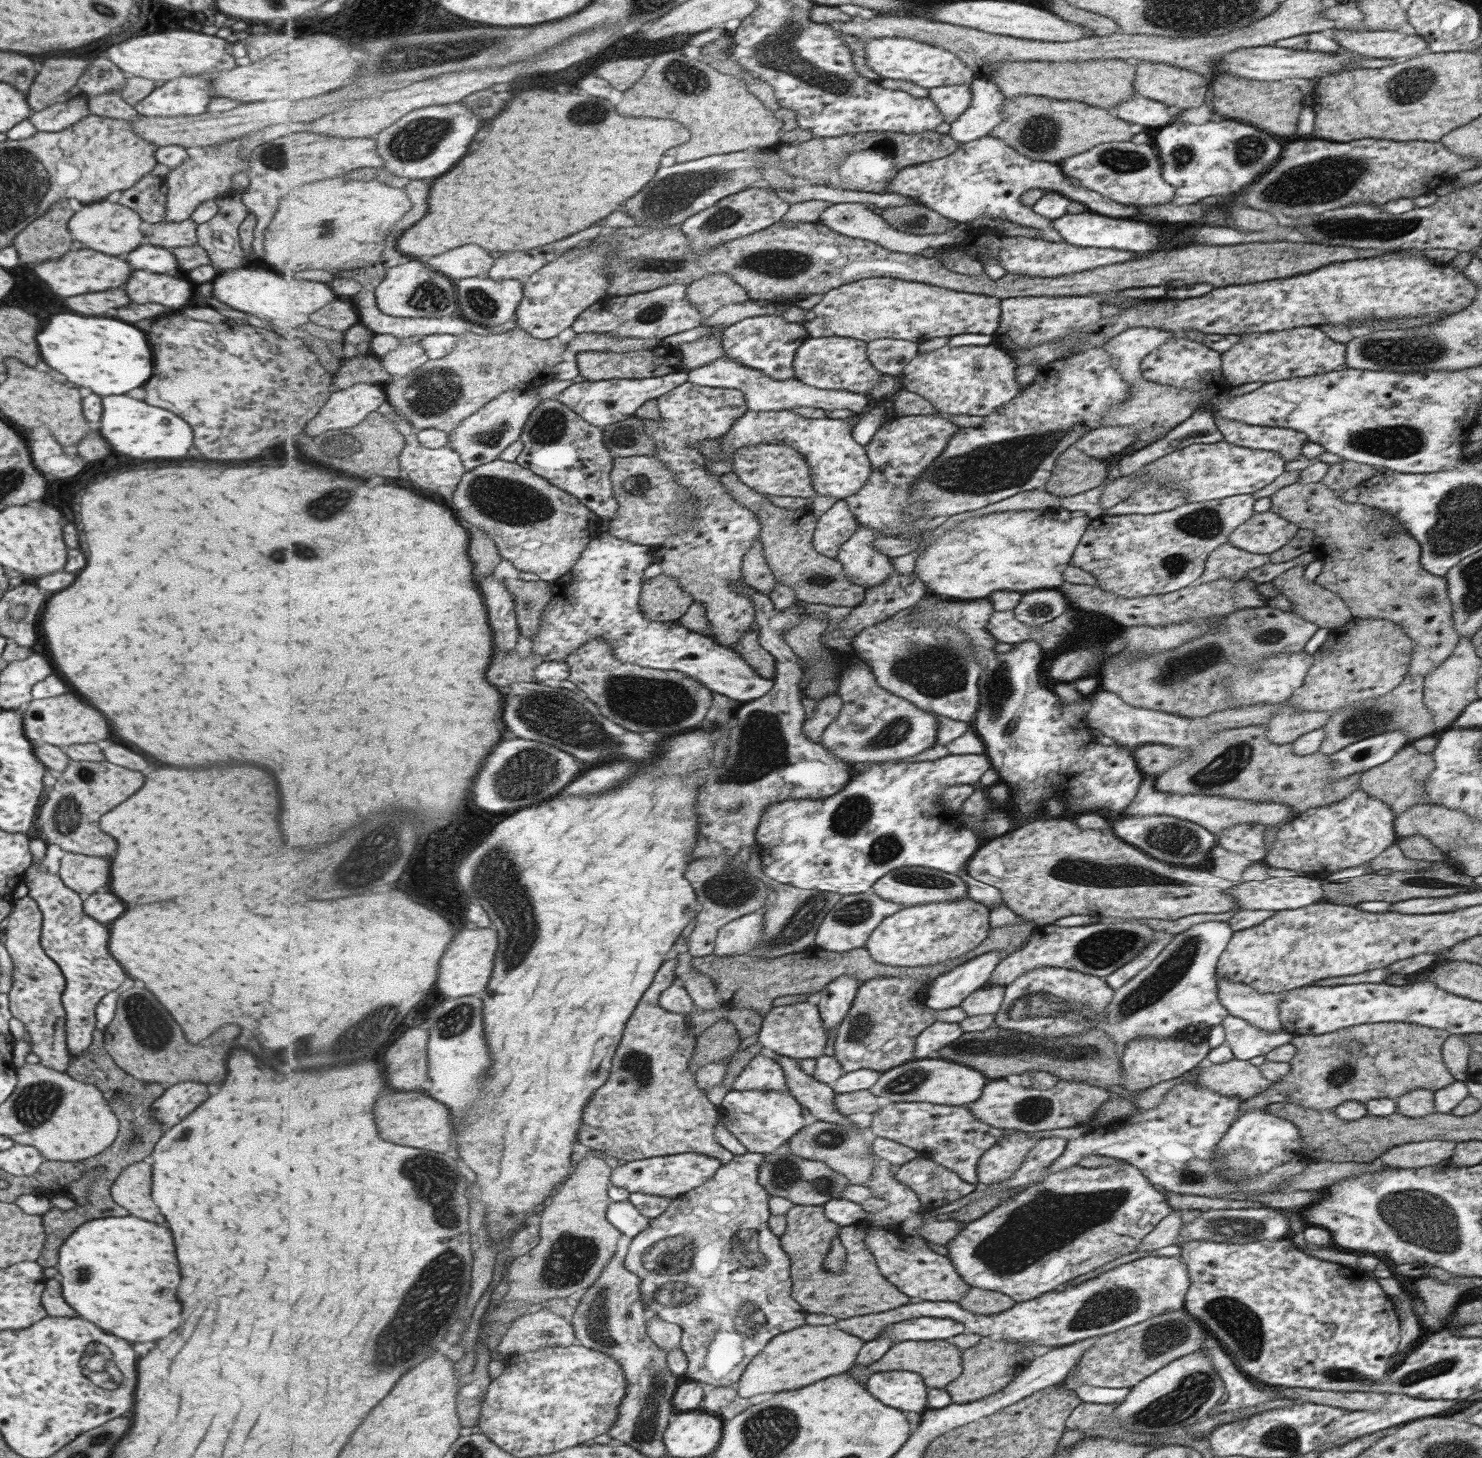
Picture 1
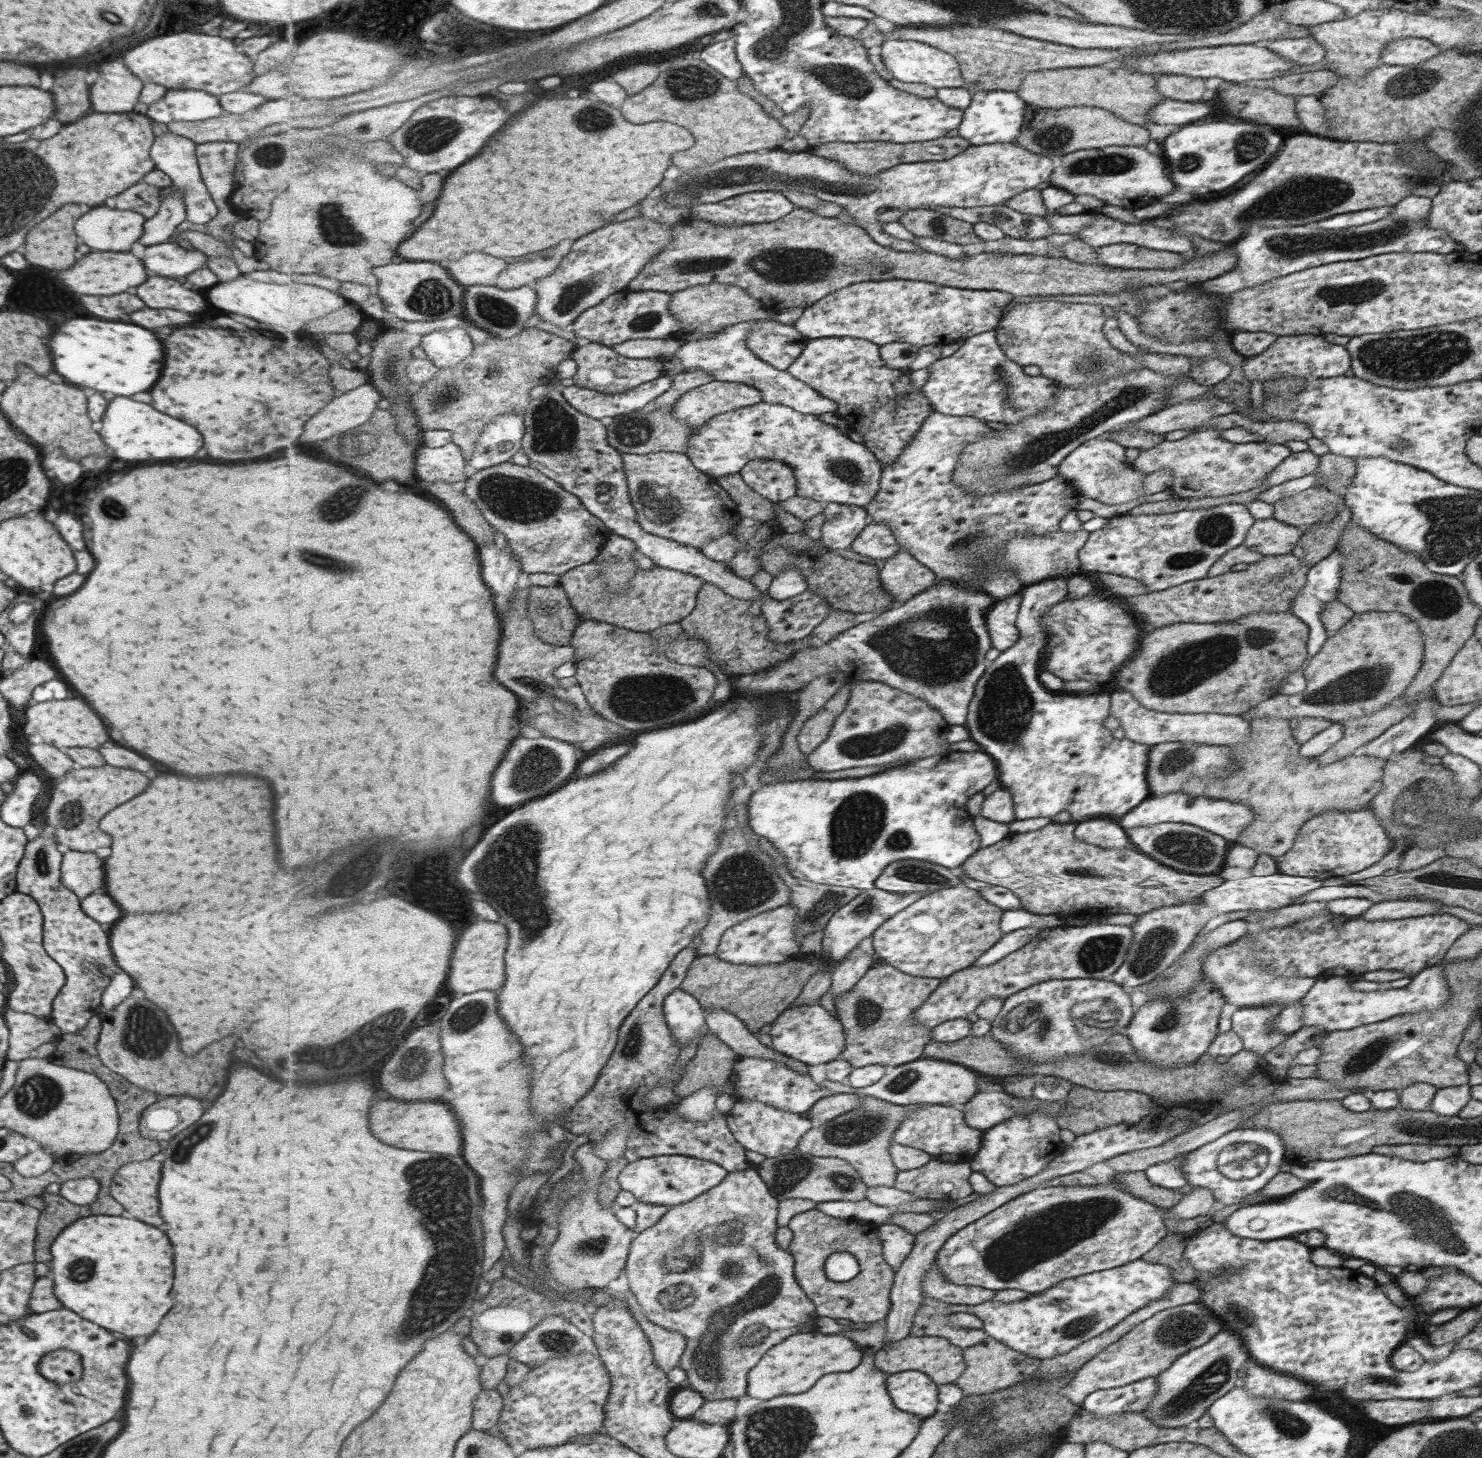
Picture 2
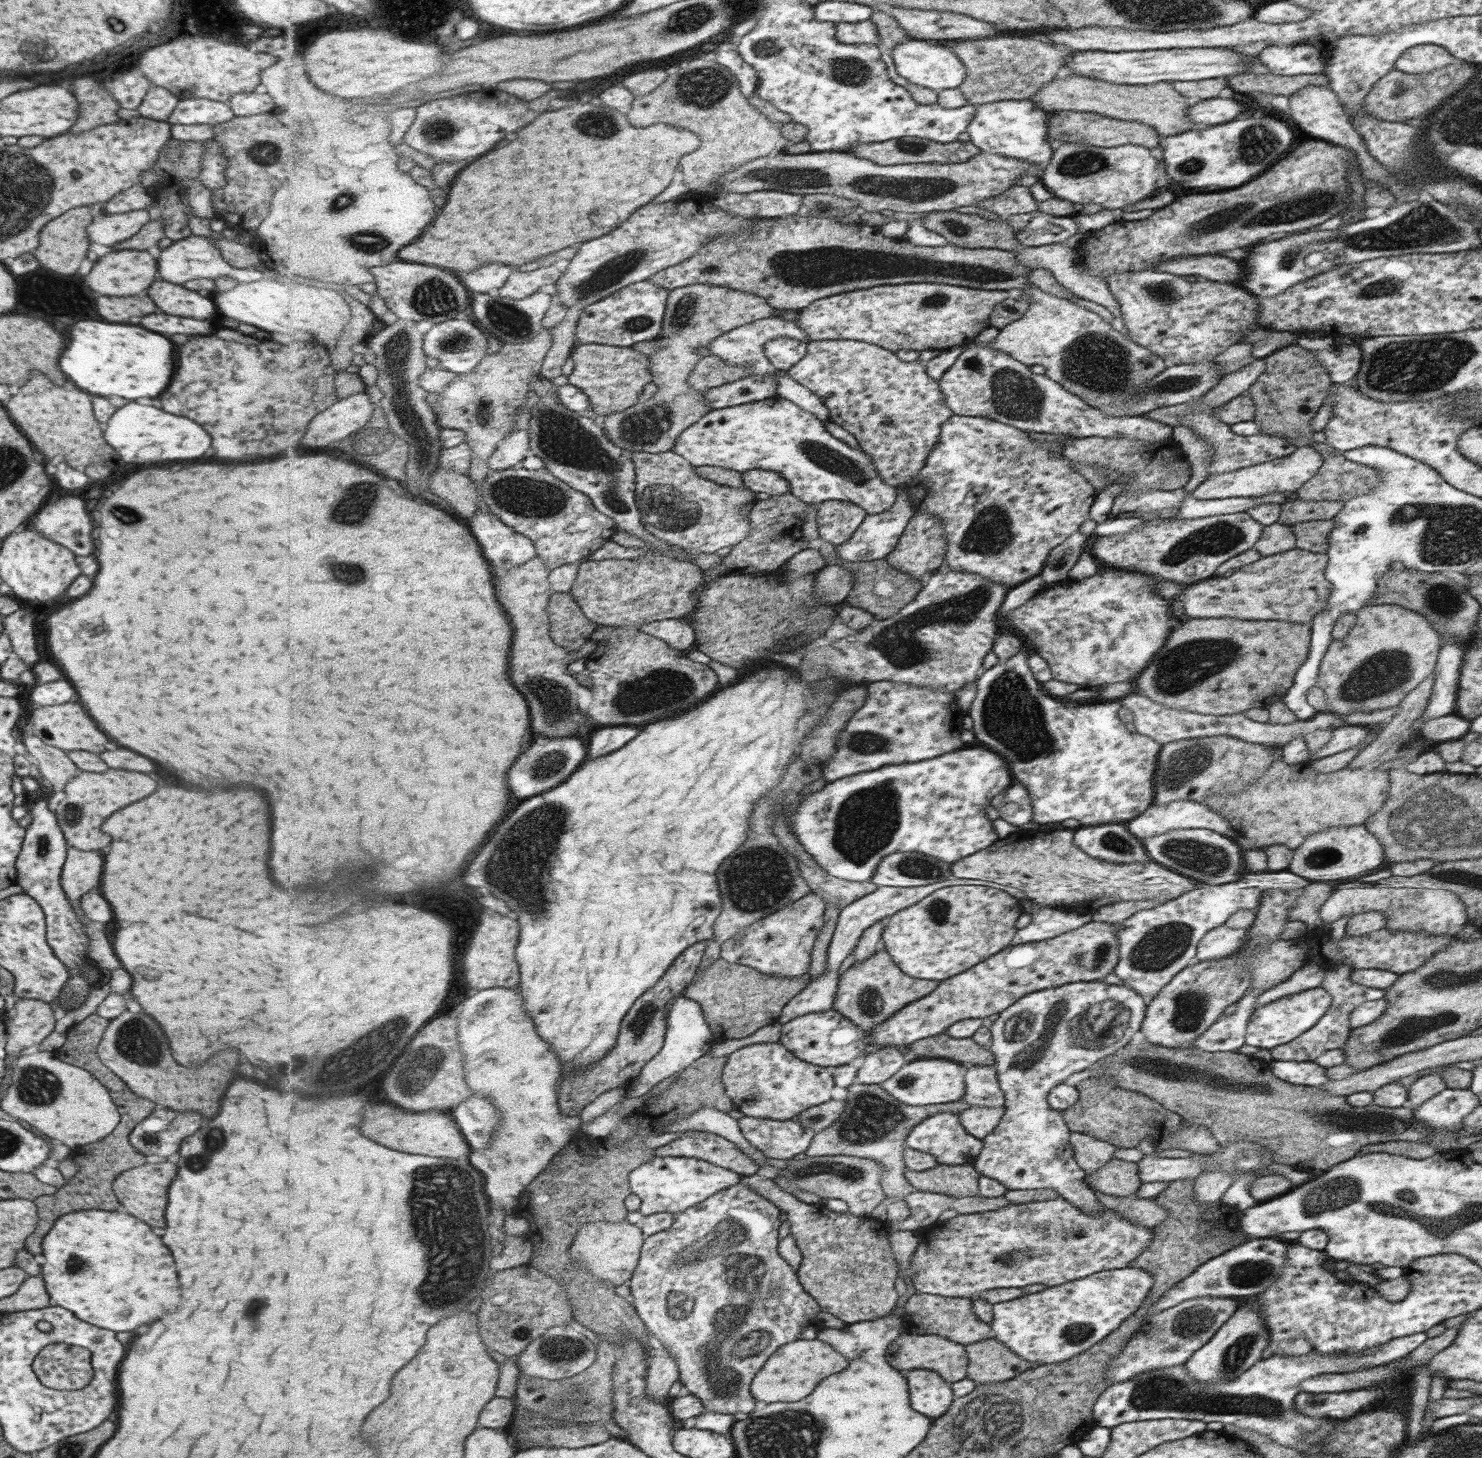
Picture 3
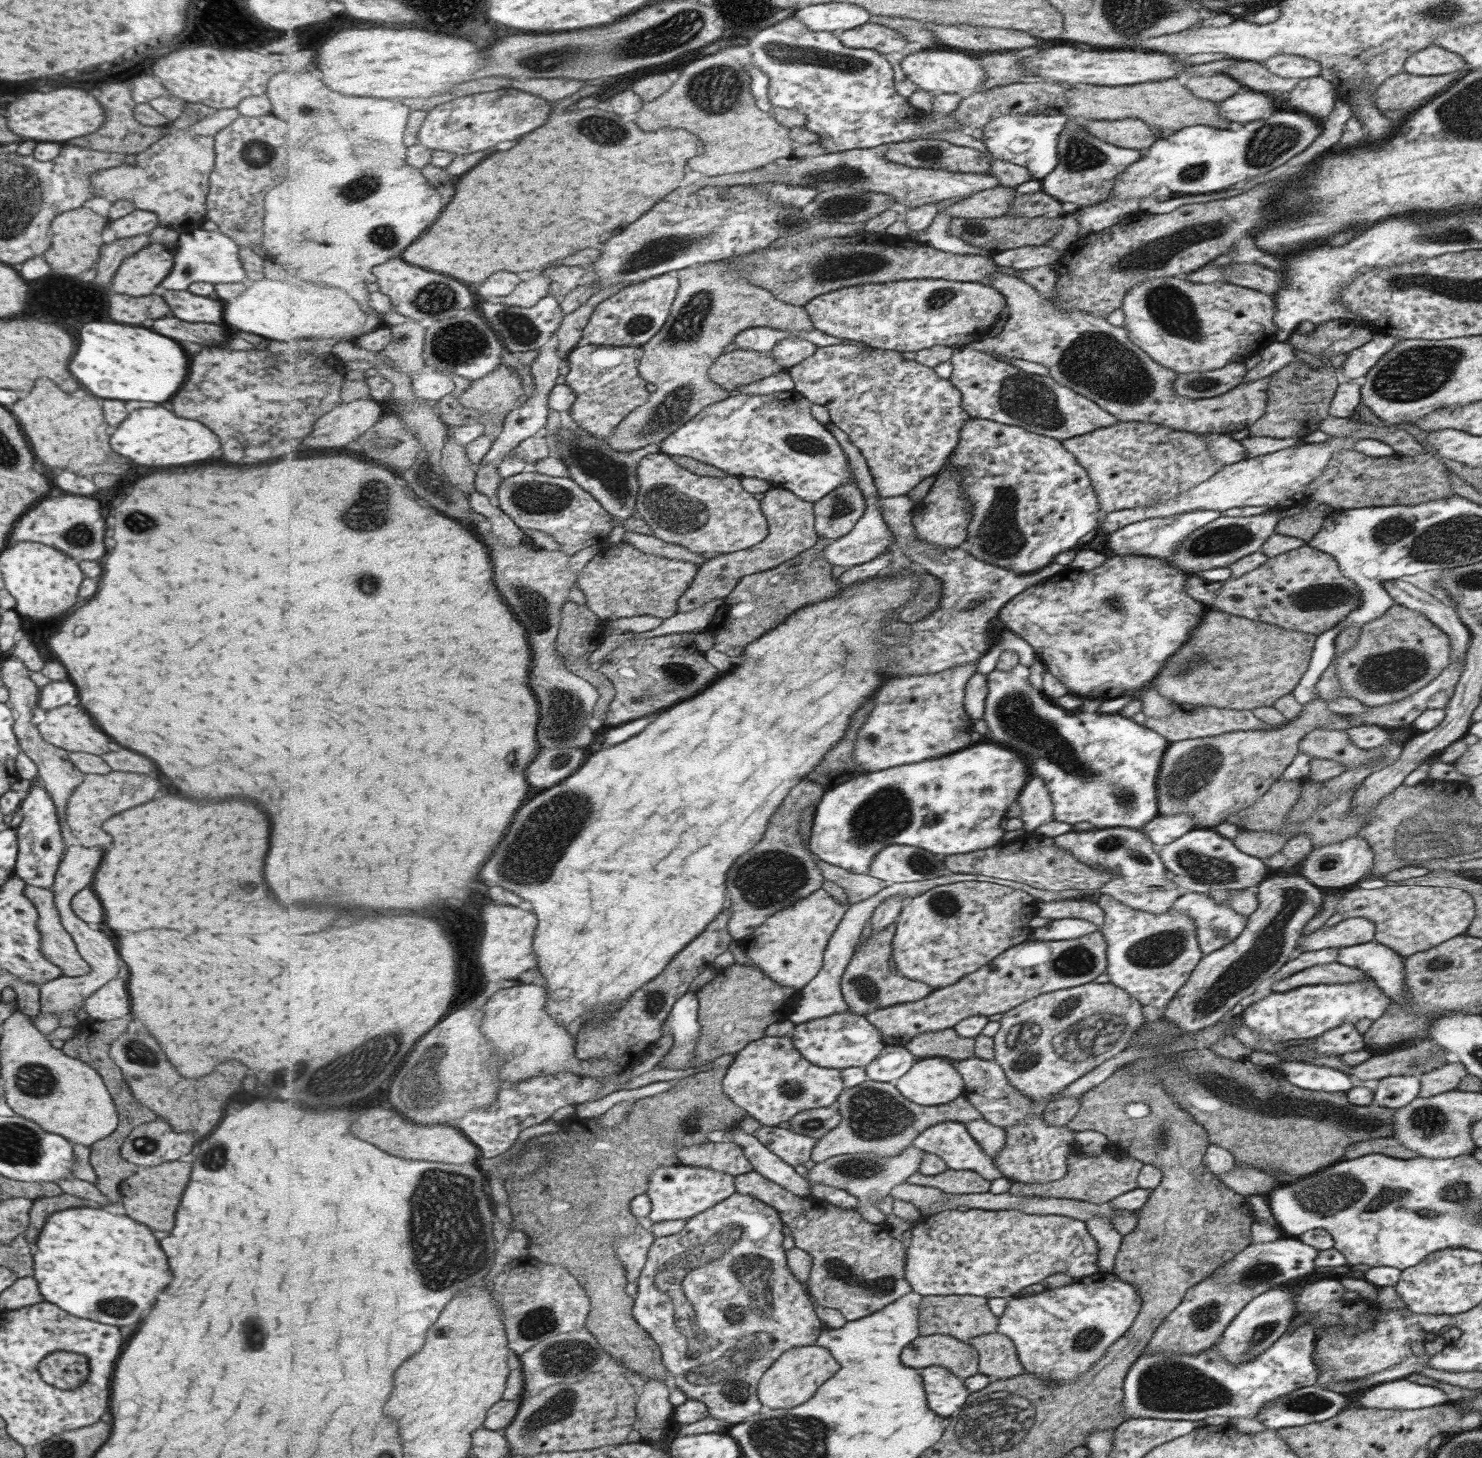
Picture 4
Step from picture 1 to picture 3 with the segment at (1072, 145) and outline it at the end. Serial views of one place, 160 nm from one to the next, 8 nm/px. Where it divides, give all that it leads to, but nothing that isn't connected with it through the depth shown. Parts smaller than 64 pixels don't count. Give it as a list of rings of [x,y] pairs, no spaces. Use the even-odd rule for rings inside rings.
[[[1053,111],[1047,116],[1047,135],[1050,146],[1056,150],[1061,143],[1085,143],[1099,148],[1111,148],[1124,144],[1141,145],[1142,148],[1154,148],[1159,144],[1156,130],[1139,122],[1111,119],[1094,113],[1073,113],[1071,111]]]

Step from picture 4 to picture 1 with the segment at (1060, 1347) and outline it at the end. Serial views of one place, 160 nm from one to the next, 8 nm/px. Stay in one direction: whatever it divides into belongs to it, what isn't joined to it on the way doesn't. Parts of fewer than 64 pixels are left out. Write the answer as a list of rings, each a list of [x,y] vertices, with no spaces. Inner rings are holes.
[[[1150,1255],[1119,1264],[1072,1286],[1053,1289],[1025,1302],[1014,1303],[1011,1308],[997,1314],[973,1314],[956,1302],[918,1300],[887,1312],[838,1319],[835,1326],[845,1332],[853,1332],[853,1336],[869,1342],[879,1335],[879,1330],[904,1320],[923,1316],[948,1318],[961,1321],[967,1334],[996,1337],[999,1340],[1006,1338],[1039,1346],[1063,1347],[1091,1337],[1119,1332],[1160,1314],[1182,1310],[1190,1282],[1188,1267],[1178,1256]]]

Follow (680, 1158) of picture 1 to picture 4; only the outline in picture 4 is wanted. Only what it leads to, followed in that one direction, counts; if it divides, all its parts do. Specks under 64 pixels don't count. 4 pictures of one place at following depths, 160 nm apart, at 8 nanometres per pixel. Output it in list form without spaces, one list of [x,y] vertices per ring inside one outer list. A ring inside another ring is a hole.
[[[683,1164],[658,1168],[647,1178],[647,1193],[653,1201],[653,1210],[649,1218],[655,1222],[664,1220],[690,1220],[694,1216],[717,1206],[735,1195],[735,1176],[702,1166]]]

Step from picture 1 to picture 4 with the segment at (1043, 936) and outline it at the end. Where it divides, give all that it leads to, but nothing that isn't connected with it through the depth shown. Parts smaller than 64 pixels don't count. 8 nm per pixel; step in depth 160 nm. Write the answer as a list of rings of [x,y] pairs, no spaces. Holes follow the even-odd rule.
[[[1099,929],[1069,940],[1027,940],[1009,947],[957,982],[934,989],[923,1000],[883,1007],[867,1017],[882,1030],[888,1046],[905,1046],[923,1032],[945,1031],[973,1015],[995,1018],[1037,995],[1091,982],[1106,971],[1107,942]]]

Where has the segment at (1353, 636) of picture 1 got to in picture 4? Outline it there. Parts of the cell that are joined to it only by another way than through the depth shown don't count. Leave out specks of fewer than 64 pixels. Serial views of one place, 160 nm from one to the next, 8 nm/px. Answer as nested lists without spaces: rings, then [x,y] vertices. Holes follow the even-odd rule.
[[[1395,603],[1379,619],[1359,628],[1355,646],[1336,654],[1332,664],[1342,694],[1375,708],[1397,703],[1427,686],[1447,669],[1451,658],[1449,639],[1437,625],[1420,613]]]

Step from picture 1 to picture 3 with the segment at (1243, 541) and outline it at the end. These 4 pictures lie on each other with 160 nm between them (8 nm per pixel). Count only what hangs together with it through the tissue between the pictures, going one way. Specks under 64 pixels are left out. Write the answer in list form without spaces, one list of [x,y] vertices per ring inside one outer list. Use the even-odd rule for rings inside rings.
[[[1277,522],[1264,526],[1262,536],[1253,548],[1261,557],[1292,551],[1295,548],[1292,528],[1290,525],[1282,525]]]

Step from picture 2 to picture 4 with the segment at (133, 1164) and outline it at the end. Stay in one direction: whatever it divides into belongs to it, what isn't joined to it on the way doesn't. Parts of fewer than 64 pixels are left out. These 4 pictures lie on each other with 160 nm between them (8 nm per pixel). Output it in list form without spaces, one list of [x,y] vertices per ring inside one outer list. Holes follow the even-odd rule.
[[[178,1160],[139,1168],[135,1174],[128,1176],[119,1184],[118,1192],[123,1196],[120,1203],[123,1214],[153,1230],[171,1230],[173,1214],[179,1204],[181,1192],[189,1180],[189,1172],[191,1164]]]

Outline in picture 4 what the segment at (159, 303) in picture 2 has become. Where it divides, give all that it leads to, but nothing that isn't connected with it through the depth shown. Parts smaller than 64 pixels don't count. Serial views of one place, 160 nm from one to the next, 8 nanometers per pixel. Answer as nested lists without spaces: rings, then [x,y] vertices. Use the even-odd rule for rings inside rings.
[[[163,292],[165,304],[171,308],[173,316],[185,322],[207,322],[215,324],[221,320],[221,304],[211,298],[193,296],[189,292]]]

